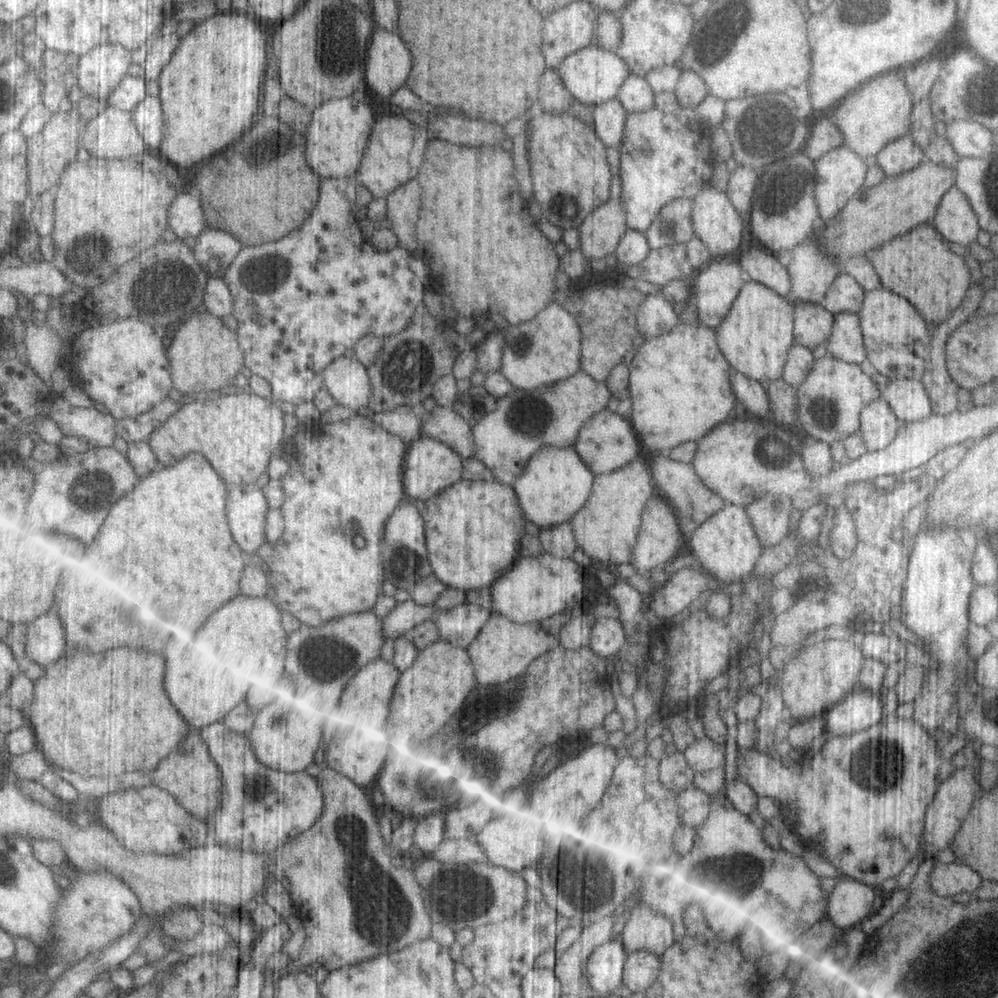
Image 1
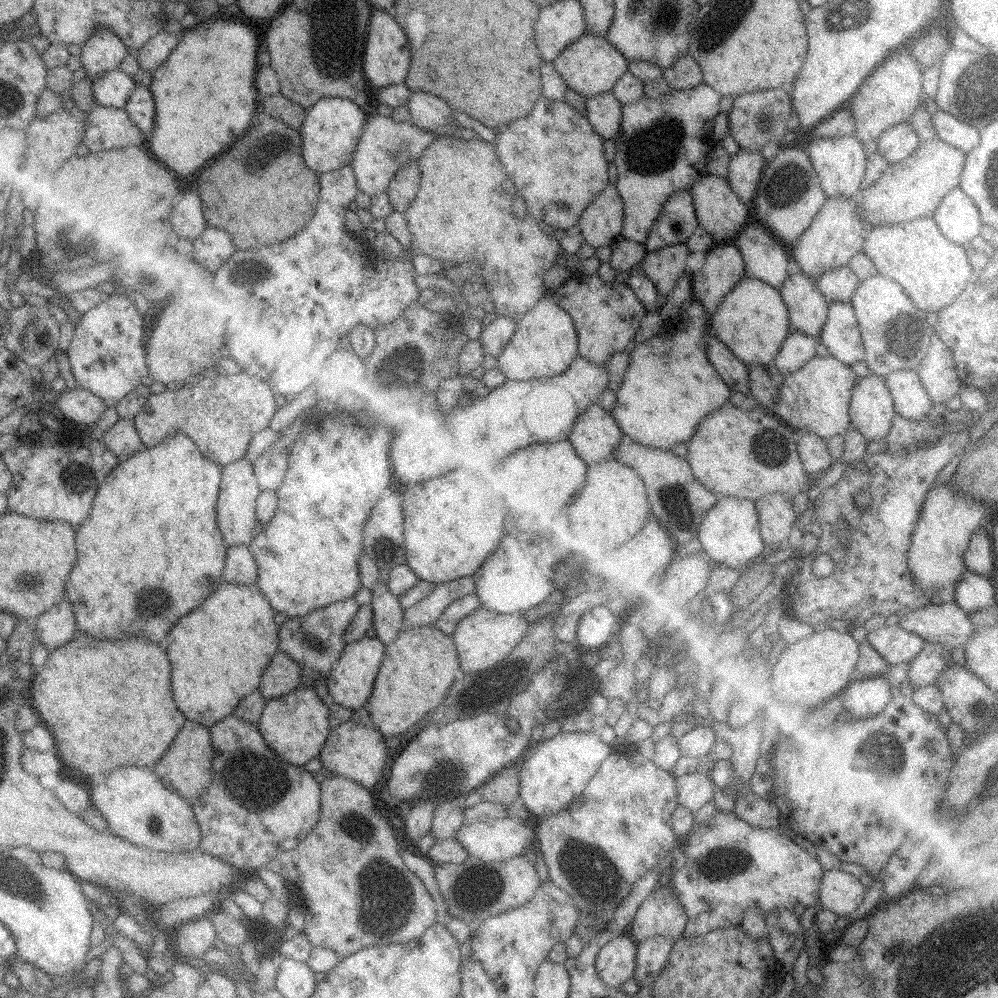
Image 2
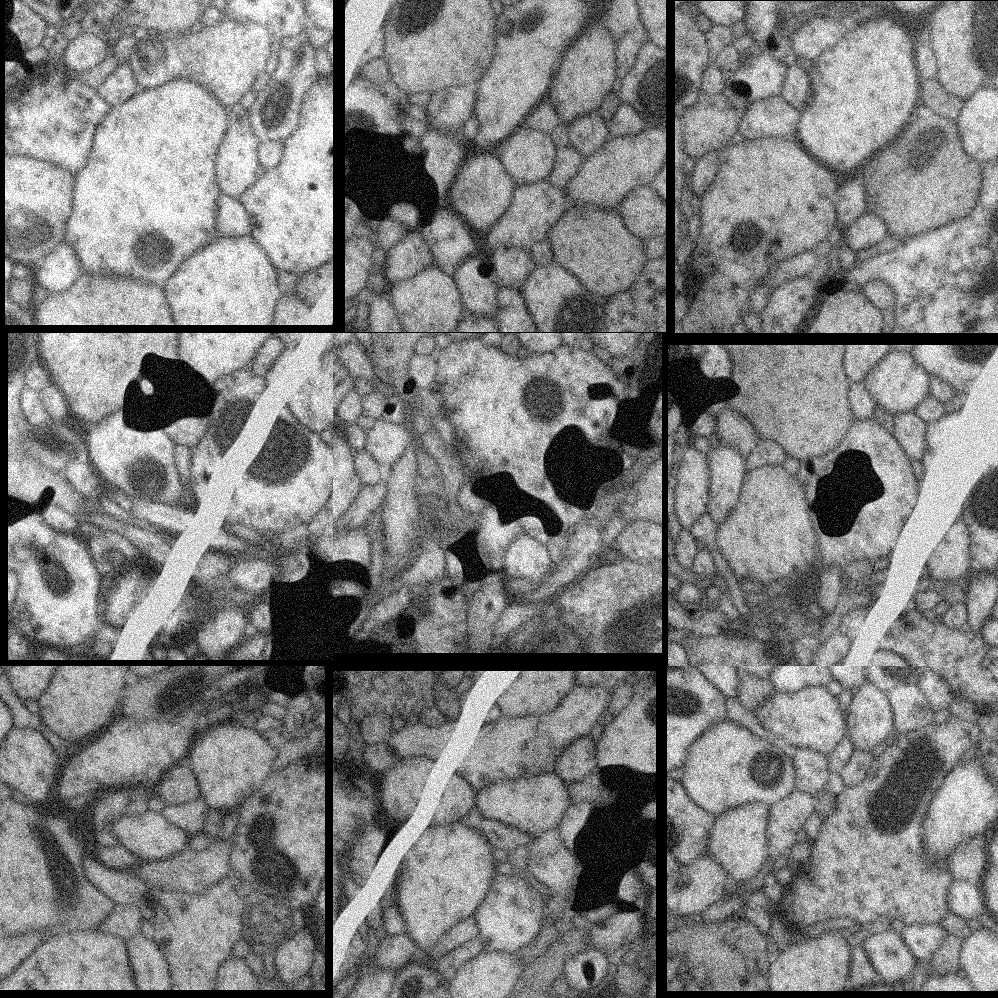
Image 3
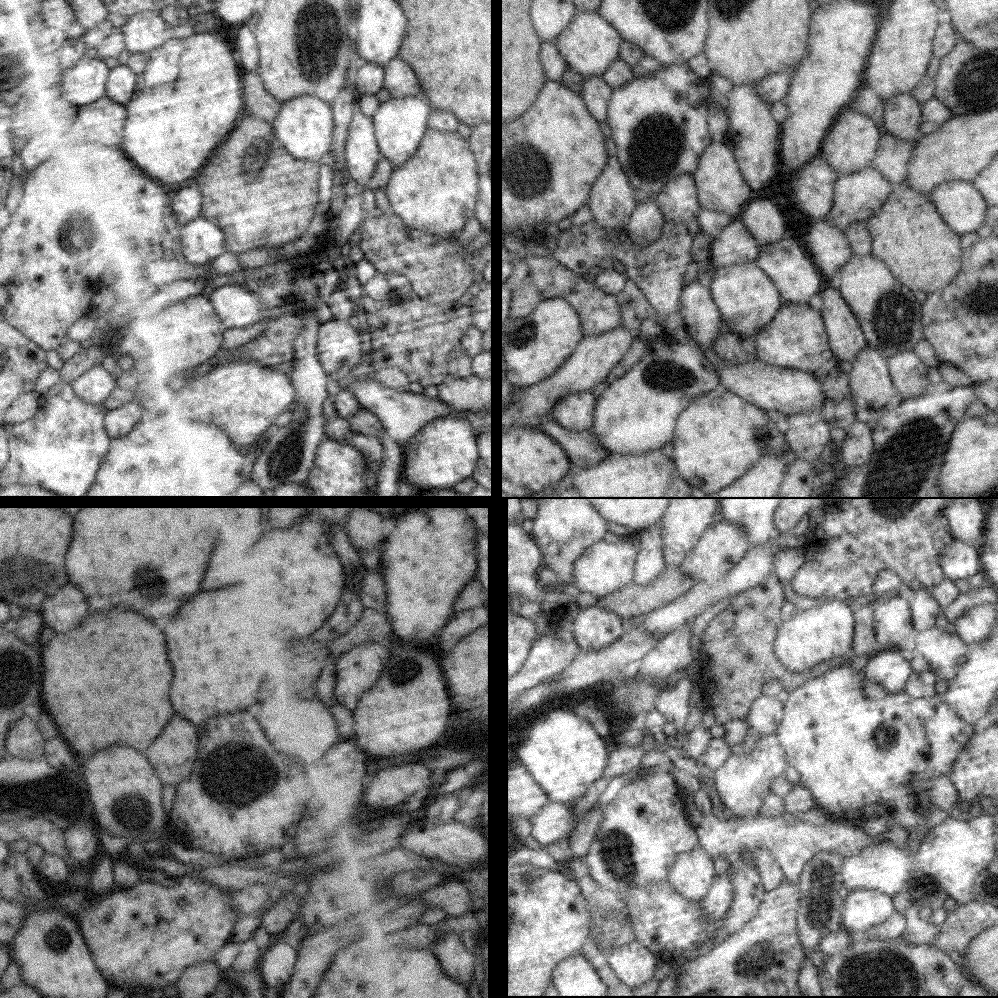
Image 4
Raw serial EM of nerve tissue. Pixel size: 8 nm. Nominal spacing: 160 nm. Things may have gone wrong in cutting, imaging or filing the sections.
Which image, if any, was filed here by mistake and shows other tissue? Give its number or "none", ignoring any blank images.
none

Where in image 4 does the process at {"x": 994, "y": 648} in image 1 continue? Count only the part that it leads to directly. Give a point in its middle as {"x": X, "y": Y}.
{"x": 975, "y": 624}

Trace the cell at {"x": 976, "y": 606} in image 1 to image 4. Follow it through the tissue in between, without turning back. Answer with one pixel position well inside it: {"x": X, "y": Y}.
{"x": 957, "y": 562}

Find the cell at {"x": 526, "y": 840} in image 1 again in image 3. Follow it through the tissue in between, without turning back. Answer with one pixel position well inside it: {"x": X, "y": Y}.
{"x": 150, "y": 838}

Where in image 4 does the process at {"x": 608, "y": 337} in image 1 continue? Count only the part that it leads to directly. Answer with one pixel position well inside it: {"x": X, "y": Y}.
{"x": 599, "y": 312}

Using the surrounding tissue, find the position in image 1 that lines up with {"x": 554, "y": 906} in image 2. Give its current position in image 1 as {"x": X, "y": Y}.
{"x": 552, "y": 906}

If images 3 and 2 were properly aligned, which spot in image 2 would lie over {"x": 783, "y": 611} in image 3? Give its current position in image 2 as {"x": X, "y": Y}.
{"x": 465, "y": 278}

